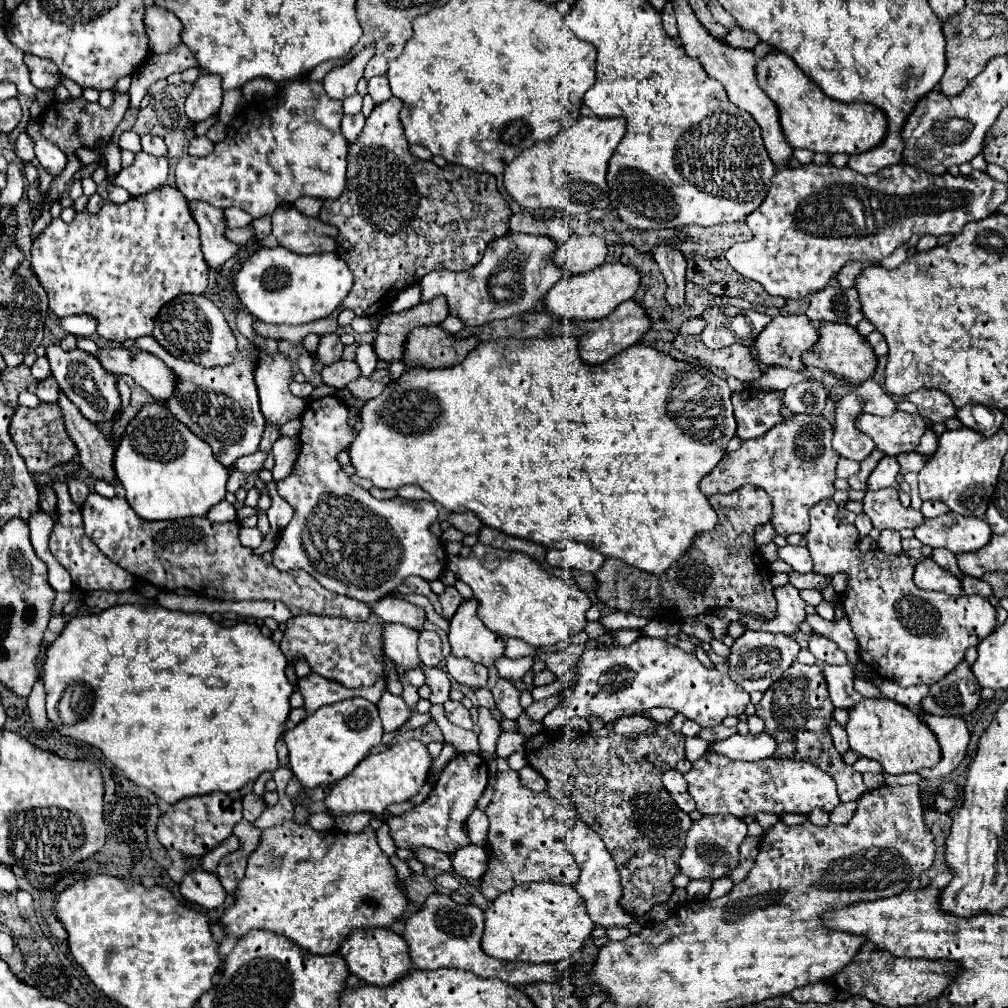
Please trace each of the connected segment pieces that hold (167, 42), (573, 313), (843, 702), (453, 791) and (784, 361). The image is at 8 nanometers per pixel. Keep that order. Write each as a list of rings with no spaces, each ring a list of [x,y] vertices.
[[[152,5],[146,7],[146,31],[150,37],[150,49],[152,53],[168,53],[174,51],[180,43],[182,43],[182,23],[178,17],[174,17],[174,13]]]
[[[606,261],[600,267],[582,273],[570,275],[558,281],[544,297],[546,311],[552,315],[568,317],[568,319],[602,319],[610,315],[622,301],[632,299],[640,287],[640,273],[634,265],[622,261]]]
[[[824,665],[822,673],[834,707],[850,709],[862,699],[862,695],[854,691],[854,669],[850,665]]]
[[[458,753],[444,767],[438,783],[434,785],[432,793],[422,805],[412,807],[410,811],[388,819],[390,835],[396,847],[412,849],[414,845],[416,847],[426,845],[436,851],[456,851],[458,847],[470,843],[470,837],[466,833],[466,819],[474,811],[478,797],[486,789],[486,783],[488,783],[486,761],[474,753]]]
[[[788,315],[788,317],[774,317],[766,329],[758,335],[758,341],[754,343],[754,349],[758,351],[758,361],[768,367],[786,367],[786,369],[802,369],[800,355],[808,351],[818,341],[818,327],[814,321],[810,321],[806,315]]]

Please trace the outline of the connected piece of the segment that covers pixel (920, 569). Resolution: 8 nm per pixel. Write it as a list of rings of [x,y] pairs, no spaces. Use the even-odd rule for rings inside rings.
[[[924,559],[916,565],[914,573],[914,583],[920,589],[930,589],[930,591],[944,591],[950,595],[962,595],[962,585],[960,579],[954,577],[950,571],[934,563],[934,559]]]

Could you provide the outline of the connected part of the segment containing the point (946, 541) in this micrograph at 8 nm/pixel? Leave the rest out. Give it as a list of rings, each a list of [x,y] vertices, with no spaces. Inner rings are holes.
[[[946,513],[924,519],[924,523],[914,529],[914,537],[932,549],[946,547],[952,553],[966,553],[982,549],[990,541],[992,529],[984,519]]]

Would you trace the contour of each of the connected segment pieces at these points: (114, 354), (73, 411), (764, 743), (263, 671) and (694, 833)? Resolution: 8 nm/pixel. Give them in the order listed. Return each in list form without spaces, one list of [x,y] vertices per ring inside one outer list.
[[[102,347],[98,351],[98,361],[102,367],[120,377],[130,375],[140,387],[144,387],[154,399],[164,401],[170,397],[170,389],[174,389],[174,373],[162,365],[162,361],[140,349],[124,349],[124,347]]]
[[[58,391],[58,407],[64,419],[64,427],[68,437],[78,449],[78,459],[84,465],[84,469],[100,481],[108,481],[114,485],[120,493],[118,479],[114,477],[114,447],[110,445],[108,437],[100,433],[100,429],[86,421],[86,417],[78,411],[78,407],[66,399],[62,391]]]
[[[768,733],[760,735],[732,735],[722,741],[708,743],[708,753],[720,753],[734,761],[760,761],[774,753],[776,745]]]
[[[134,603],[134,605],[110,607],[100,613],[92,613],[92,615],[72,617],[66,623],[64,631],[44,651],[42,683],[46,689],[48,719],[54,723],[54,729],[58,733],[100,749],[104,753],[104,757],[110,759],[112,765],[118,767],[130,781],[146,787],[156,797],[174,805],[176,801],[180,801],[184,797],[208,795],[214,791],[236,793],[248,781],[258,779],[258,775],[262,775],[264,771],[274,771],[278,767],[276,741],[278,741],[278,737],[282,737],[282,725],[290,713],[288,697],[294,691],[294,687],[290,685],[290,681],[286,679],[286,673],[284,673],[286,665],[288,665],[288,659],[280,653],[280,647],[270,637],[264,637],[256,623],[236,623],[232,627],[222,627],[216,621],[212,621],[210,615],[206,615],[206,613],[202,615],[202,613],[168,611],[160,605]]]
[[[704,815],[702,819],[694,821],[692,827],[688,829],[682,857],[678,859],[680,873],[684,873],[690,879],[704,879],[704,881],[726,877],[740,863],[738,847],[746,833],[748,833],[746,823],[734,815]]]

